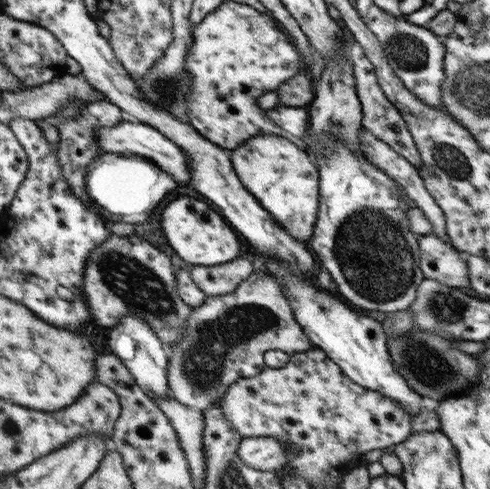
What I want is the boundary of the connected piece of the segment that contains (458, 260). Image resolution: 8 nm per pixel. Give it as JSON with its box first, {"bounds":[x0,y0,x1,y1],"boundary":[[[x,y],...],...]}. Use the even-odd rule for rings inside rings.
{"bounds":[419,235,471,289],"boundary":[[[420,235],[419,251],[422,253],[420,257],[420,268],[424,272],[424,276],[429,279],[437,280],[442,284],[462,289],[471,286],[466,254],[454,248],[451,244],[446,244],[439,236],[434,235]]]}

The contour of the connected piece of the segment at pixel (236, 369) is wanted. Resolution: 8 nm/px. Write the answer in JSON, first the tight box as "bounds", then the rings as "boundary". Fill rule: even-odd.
{"bounds":[167,270,313,412],"boundary":[[[263,270],[254,271],[236,290],[225,295],[209,296],[203,304],[193,307],[187,334],[180,342],[167,347],[171,394],[180,404],[198,407],[198,410],[202,410],[200,412],[204,412],[212,403],[220,402],[227,388],[234,386],[241,378],[248,379],[260,375],[266,369],[262,354],[266,354],[267,351],[282,350],[291,355],[295,352],[306,352],[313,347],[312,340],[296,320],[296,312],[281,284]]]}

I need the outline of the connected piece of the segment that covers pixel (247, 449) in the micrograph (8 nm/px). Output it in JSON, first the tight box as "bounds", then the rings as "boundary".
{"bounds":[238,438,288,473],"boundary":[[[244,438],[238,448],[238,458],[249,467],[277,473],[288,463],[284,444],[274,438]]]}

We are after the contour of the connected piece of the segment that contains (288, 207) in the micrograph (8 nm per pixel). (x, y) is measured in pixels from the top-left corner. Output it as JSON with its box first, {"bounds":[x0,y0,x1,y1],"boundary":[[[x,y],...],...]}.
{"bounds":[228,135,319,243],"boundary":[[[258,135],[234,150],[228,150],[239,179],[275,216],[279,225],[308,243],[319,219],[319,169],[300,142],[280,135]]]}

